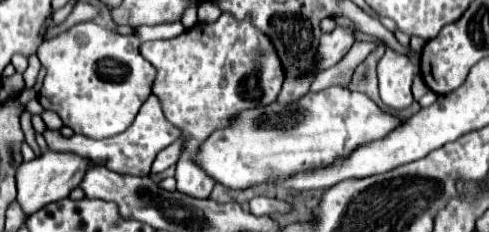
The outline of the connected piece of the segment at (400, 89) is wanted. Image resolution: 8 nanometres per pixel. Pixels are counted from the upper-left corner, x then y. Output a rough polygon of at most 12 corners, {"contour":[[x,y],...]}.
{"contour":[[387,50],[377,66],[379,94],[399,112],[415,100],[417,66]]}

